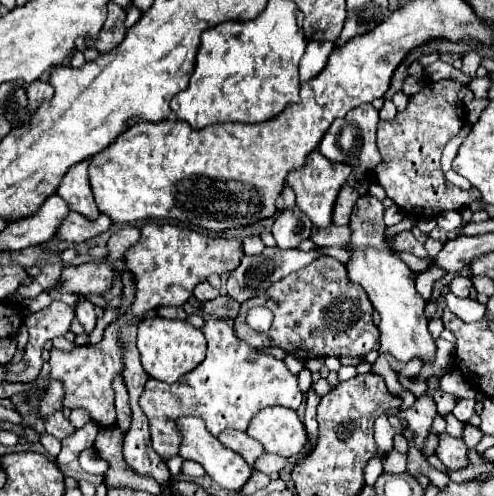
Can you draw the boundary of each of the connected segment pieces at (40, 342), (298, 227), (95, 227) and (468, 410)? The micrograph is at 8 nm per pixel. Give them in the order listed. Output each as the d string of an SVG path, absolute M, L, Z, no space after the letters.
M53 302L49 308L43 308L35 314L27 316L27 332L29 332L29 342L23 354L23 360L29 362L29 368L25 372L5 375L5 382L33 382L41 370L41 352L47 340L53 340L55 336L65 336L71 330L73 322L73 308L65 302Z
M285 208L281 214L277 214L271 234L275 236L279 248L297 248L305 238L311 236L311 230L313 224L309 218L305 218L305 214L299 212L299 208Z
M71 212L69 218L65 218L65 222L59 226L57 238L67 242L83 242L107 232L111 226L113 220L107 214L99 214L97 220L89 220L89 218L81 218L81 214L77 212Z
M459 400L457 406L453 408L453 416L459 418L461 422L467 422L475 414L475 402L473 400Z

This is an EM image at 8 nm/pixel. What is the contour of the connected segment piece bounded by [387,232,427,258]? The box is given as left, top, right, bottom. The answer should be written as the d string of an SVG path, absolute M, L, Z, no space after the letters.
M399 232L393 238L387 238L387 244L393 250L401 250L401 252L411 252L417 258L427 258L427 250L421 242L415 240L415 236L411 232Z

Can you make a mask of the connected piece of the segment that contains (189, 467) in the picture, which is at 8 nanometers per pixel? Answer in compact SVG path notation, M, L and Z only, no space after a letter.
M185 460L185 462L183 462L183 474L191 476L191 478L203 478L203 476L205 476L205 470L201 468L199 462L195 462L195 460Z

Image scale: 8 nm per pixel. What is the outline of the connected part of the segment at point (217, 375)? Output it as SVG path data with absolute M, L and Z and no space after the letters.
M207 318L201 330L207 338L207 358L175 384L149 378L143 394L139 396L139 406L149 420L153 450L163 462L179 456L179 446L183 442L181 430L177 428L179 418L197 416L205 422L213 436L219 436L223 430L245 432L257 412L267 406L285 406L297 410L303 400L297 376L289 372L283 360L259 354L249 344L241 342L225 320Z

